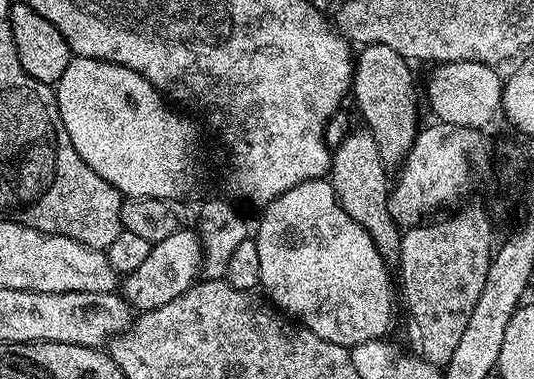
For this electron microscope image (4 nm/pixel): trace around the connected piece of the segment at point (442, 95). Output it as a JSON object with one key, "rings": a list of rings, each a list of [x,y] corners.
{"rings":[[[443,62],[435,70],[438,71],[426,90],[430,93],[430,110],[437,121],[482,130],[494,117],[499,117],[504,78],[495,67],[479,62]]]}

